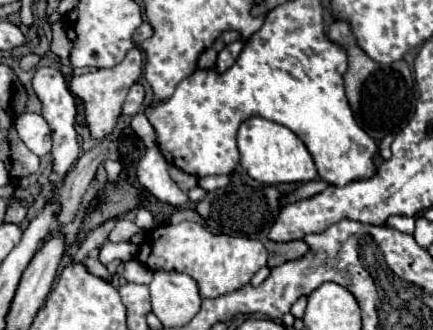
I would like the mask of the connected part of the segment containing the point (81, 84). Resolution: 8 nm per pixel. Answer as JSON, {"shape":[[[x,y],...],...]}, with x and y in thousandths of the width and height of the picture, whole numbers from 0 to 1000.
{"shape":[[[300,148],[279,191],[254,209],[226,209],[217,221],[199,221],[185,233],[166,233],[162,245],[162,276],[194,312],[194,342],[199,342],[199,367],[208,385],[212,415],[231,421],[240,409],[249,409],[263,379],[268,361],[277,355],[282,336],[282,312],[296,288],[296,270],[319,245],[330,215],[330,173],[319,148]]]}

